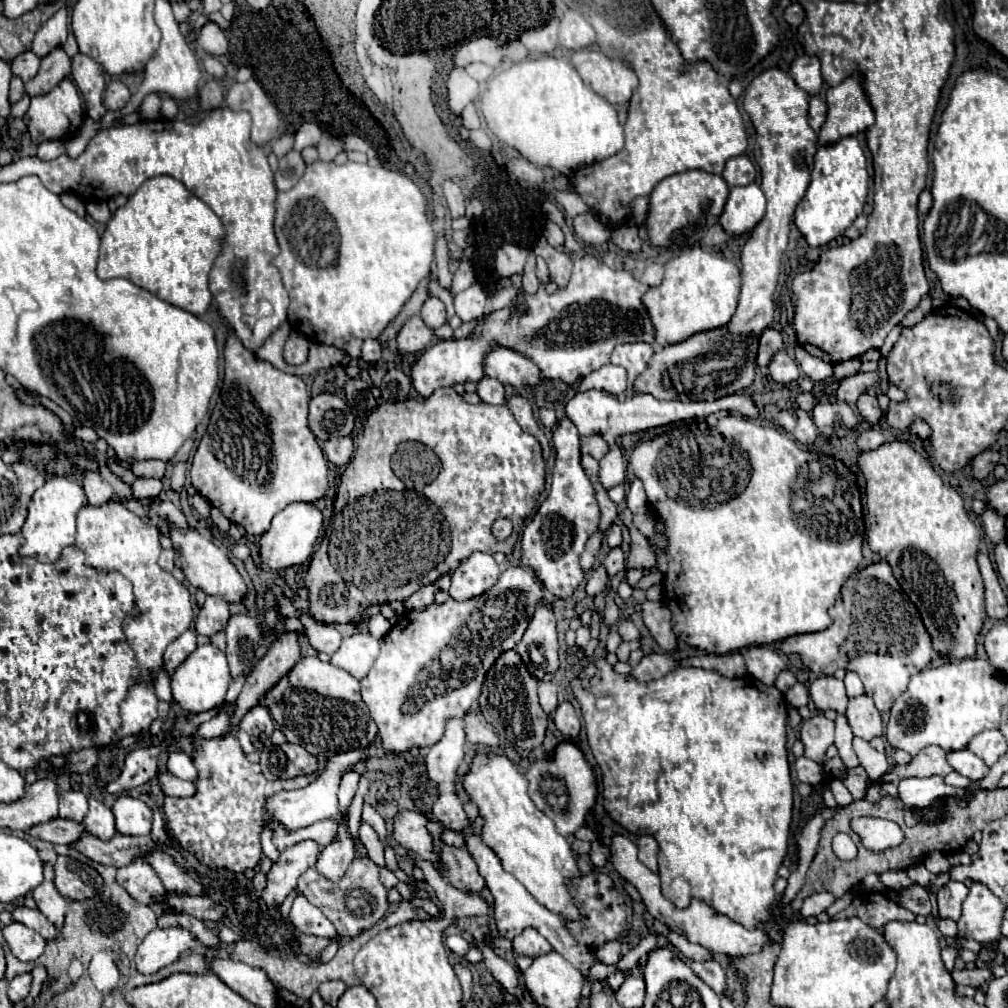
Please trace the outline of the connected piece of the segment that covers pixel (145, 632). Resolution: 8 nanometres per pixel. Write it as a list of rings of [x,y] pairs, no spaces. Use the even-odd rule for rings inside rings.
[[[108,501],[100,507],[86,503],[78,511],[78,527],[76,527],[76,547],[86,555],[86,565],[98,569],[102,573],[118,571],[122,573],[134,587],[136,597],[136,611],[124,619],[122,627],[132,647],[140,679],[134,681],[128,689],[126,699],[120,703],[122,713],[122,727],[118,729],[118,741],[136,735],[142,729],[148,729],[152,721],[158,717],[158,697],[156,697],[156,677],[162,669],[162,655],[166,647],[178,639],[186,629],[190,629],[194,617],[194,605],[190,591],[178,583],[168,571],[158,565],[160,557],[160,531],[140,519],[136,513],[128,511],[122,503]]]

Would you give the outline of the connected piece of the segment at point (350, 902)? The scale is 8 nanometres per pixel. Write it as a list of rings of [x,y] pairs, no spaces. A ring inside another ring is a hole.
[[[354,857],[346,875],[340,881],[330,881],[324,875],[320,875],[316,867],[310,867],[298,879],[298,891],[334,923],[340,937],[360,935],[362,931],[382,921],[390,907],[388,889],[380,881],[380,867],[370,857]]]

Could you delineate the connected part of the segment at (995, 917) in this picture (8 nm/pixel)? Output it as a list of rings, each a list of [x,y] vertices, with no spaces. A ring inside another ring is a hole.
[[[974,881],[968,897],[962,903],[962,917],[958,919],[956,937],[974,939],[984,945],[996,943],[1000,935],[1000,921],[1004,903],[980,881]]]

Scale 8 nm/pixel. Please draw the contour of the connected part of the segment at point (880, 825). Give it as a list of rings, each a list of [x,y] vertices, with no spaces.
[[[870,817],[854,819],[852,831],[858,833],[860,841],[872,851],[884,851],[892,845],[902,843],[904,839],[904,833],[900,831],[900,827],[886,819],[870,819]]]

